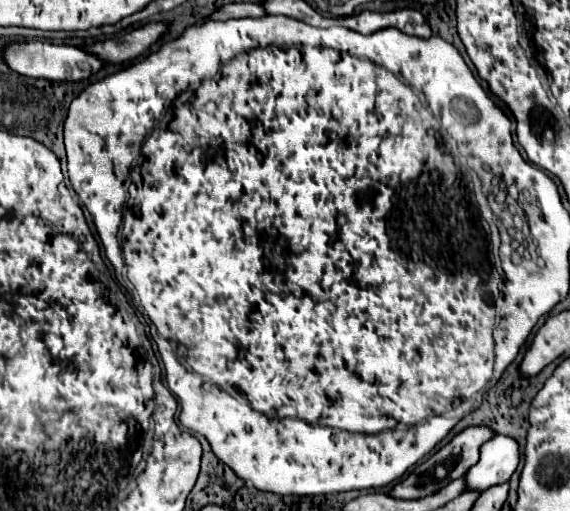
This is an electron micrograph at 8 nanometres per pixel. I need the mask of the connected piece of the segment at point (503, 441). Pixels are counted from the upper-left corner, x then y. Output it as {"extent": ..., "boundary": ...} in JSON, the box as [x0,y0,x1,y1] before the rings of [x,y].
{"extent":[463,435,519,493],"boundary":[[[505,435],[491,437],[479,453],[479,461],[463,475],[467,481],[467,491],[483,493],[489,487],[507,483],[519,465],[519,445]]]}

